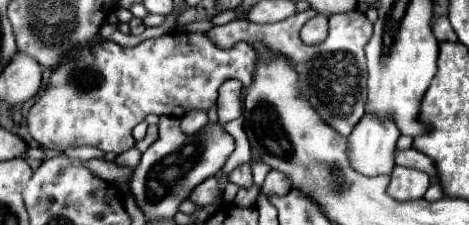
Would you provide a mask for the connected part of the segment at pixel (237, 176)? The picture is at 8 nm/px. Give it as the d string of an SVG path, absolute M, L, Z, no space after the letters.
M244 163L230 173L230 181L238 187L252 187L252 163Z

